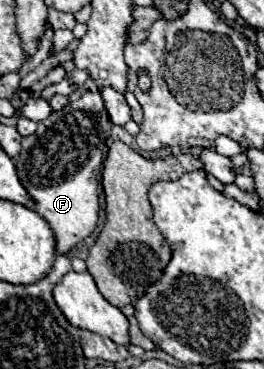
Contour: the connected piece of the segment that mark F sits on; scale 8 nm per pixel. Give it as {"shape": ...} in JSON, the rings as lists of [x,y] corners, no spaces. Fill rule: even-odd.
{"shape":[[[88,91],[80,99],[72,101],[60,111],[52,111],[48,119],[40,121],[38,131],[22,139],[22,151],[16,159],[16,171],[20,183],[28,191],[30,199],[36,203],[36,211],[48,221],[56,235],[56,253],[68,255],[82,239],[86,239],[100,217],[100,199],[98,199],[98,181],[96,173],[104,161],[106,139],[110,137],[110,119],[104,109],[102,97],[98,91]]]}

